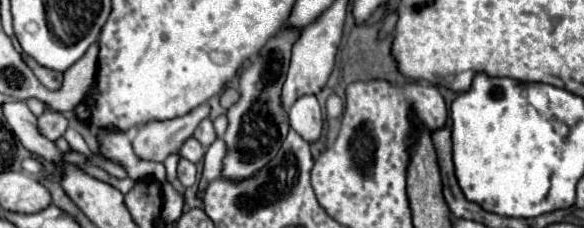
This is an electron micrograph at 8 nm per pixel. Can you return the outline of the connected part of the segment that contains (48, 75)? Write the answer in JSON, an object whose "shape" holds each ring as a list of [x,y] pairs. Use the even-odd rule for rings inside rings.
{"shape":[[[27,57],[27,63],[29,63],[29,67],[33,69],[35,77],[37,77],[47,89],[59,89],[59,87],[61,87],[61,83],[63,83],[63,73],[53,71],[53,69],[47,69],[47,67],[41,67],[41,65],[37,65],[31,57]]]}

